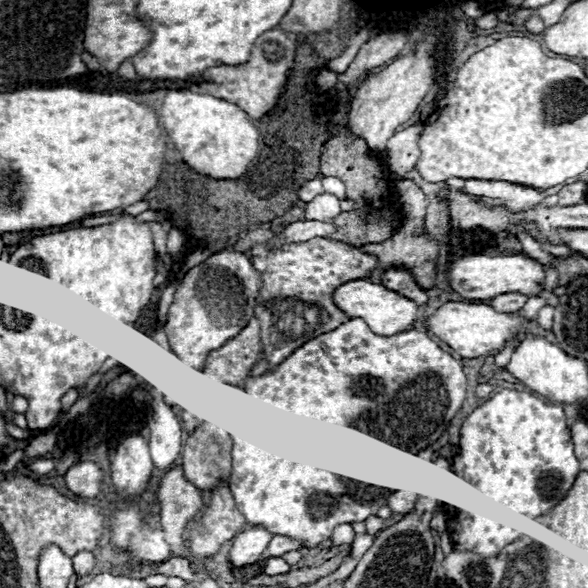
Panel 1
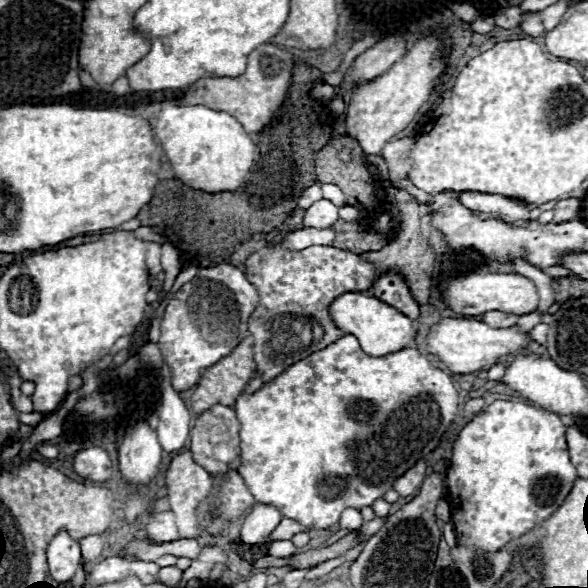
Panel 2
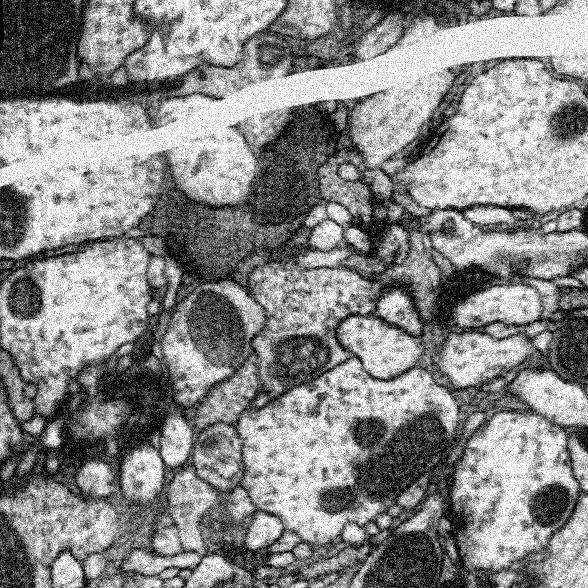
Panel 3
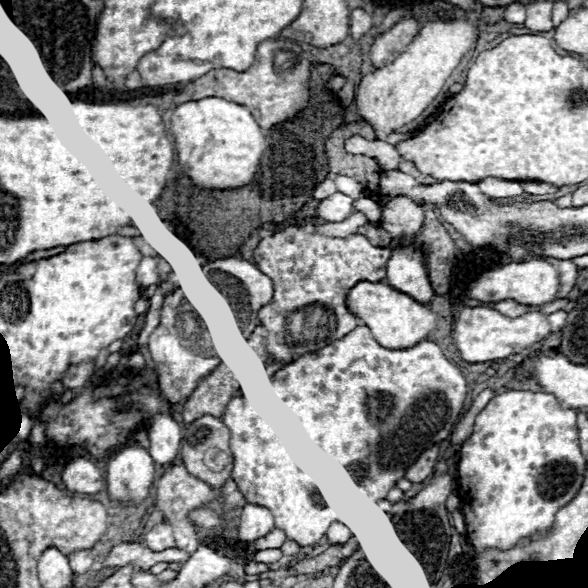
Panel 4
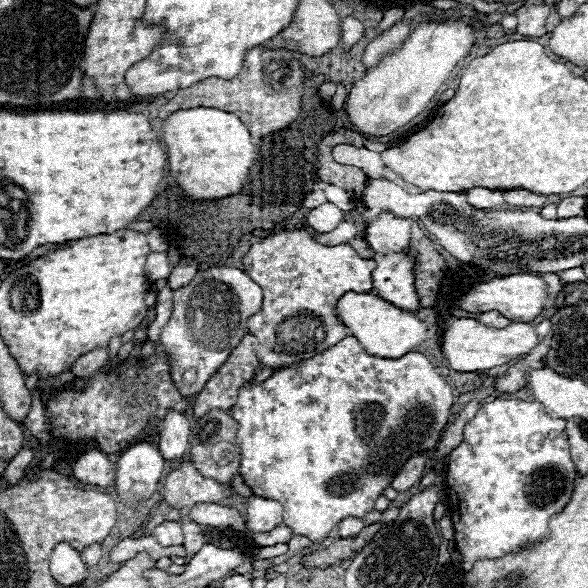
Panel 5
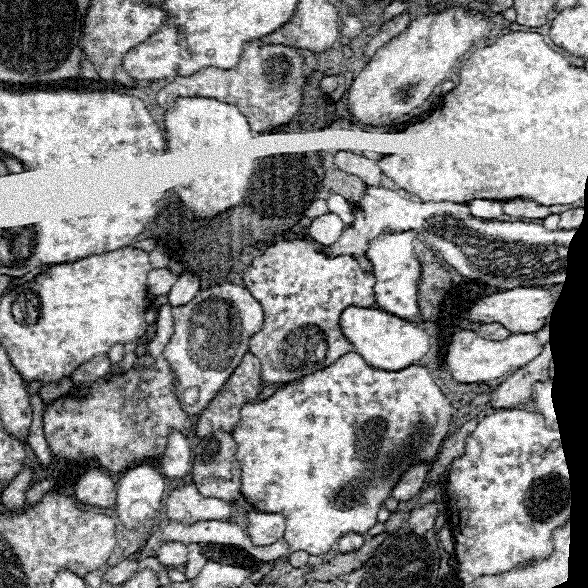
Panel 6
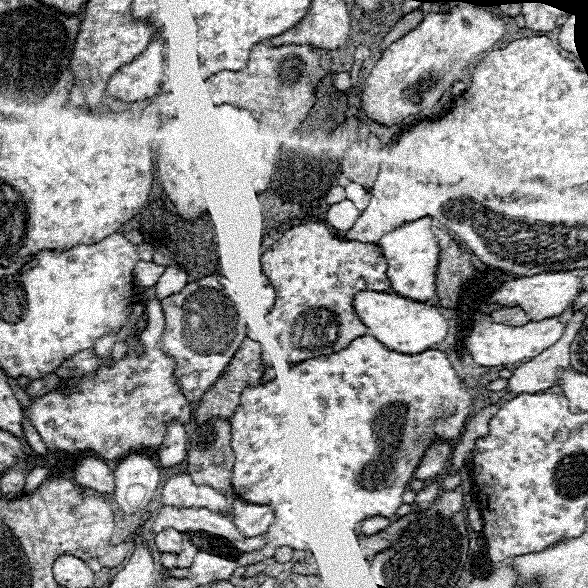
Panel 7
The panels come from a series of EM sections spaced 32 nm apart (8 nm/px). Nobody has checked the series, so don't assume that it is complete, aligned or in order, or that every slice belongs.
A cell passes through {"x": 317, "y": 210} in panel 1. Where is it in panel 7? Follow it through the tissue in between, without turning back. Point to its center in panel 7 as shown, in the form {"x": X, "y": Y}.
{"x": 343, "y": 215}

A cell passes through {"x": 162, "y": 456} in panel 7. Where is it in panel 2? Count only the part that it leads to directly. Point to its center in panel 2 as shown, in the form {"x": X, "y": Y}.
{"x": 174, "y": 428}

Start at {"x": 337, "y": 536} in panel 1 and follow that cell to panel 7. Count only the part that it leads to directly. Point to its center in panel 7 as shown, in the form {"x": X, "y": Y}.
{"x": 369, "y": 527}

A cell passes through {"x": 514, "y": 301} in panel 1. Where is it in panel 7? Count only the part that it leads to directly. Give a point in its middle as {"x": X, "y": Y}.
{"x": 515, "y": 317}

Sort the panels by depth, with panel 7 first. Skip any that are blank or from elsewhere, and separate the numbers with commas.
7, 6, 5, 4, 3, 2, 1

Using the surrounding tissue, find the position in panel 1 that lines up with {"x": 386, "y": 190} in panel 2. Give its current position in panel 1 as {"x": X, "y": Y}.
{"x": 389, "y": 183}

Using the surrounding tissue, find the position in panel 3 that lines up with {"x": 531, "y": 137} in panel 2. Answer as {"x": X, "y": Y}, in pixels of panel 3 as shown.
{"x": 534, "y": 152}

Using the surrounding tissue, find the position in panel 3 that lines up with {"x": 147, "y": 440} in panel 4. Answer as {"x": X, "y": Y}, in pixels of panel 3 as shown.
{"x": 160, "y": 445}

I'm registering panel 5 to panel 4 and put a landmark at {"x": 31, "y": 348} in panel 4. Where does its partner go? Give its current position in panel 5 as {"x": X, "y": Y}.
{"x": 43, "y": 339}

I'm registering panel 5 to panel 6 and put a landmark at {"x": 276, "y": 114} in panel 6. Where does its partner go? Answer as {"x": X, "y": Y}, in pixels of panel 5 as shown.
{"x": 277, "y": 121}

